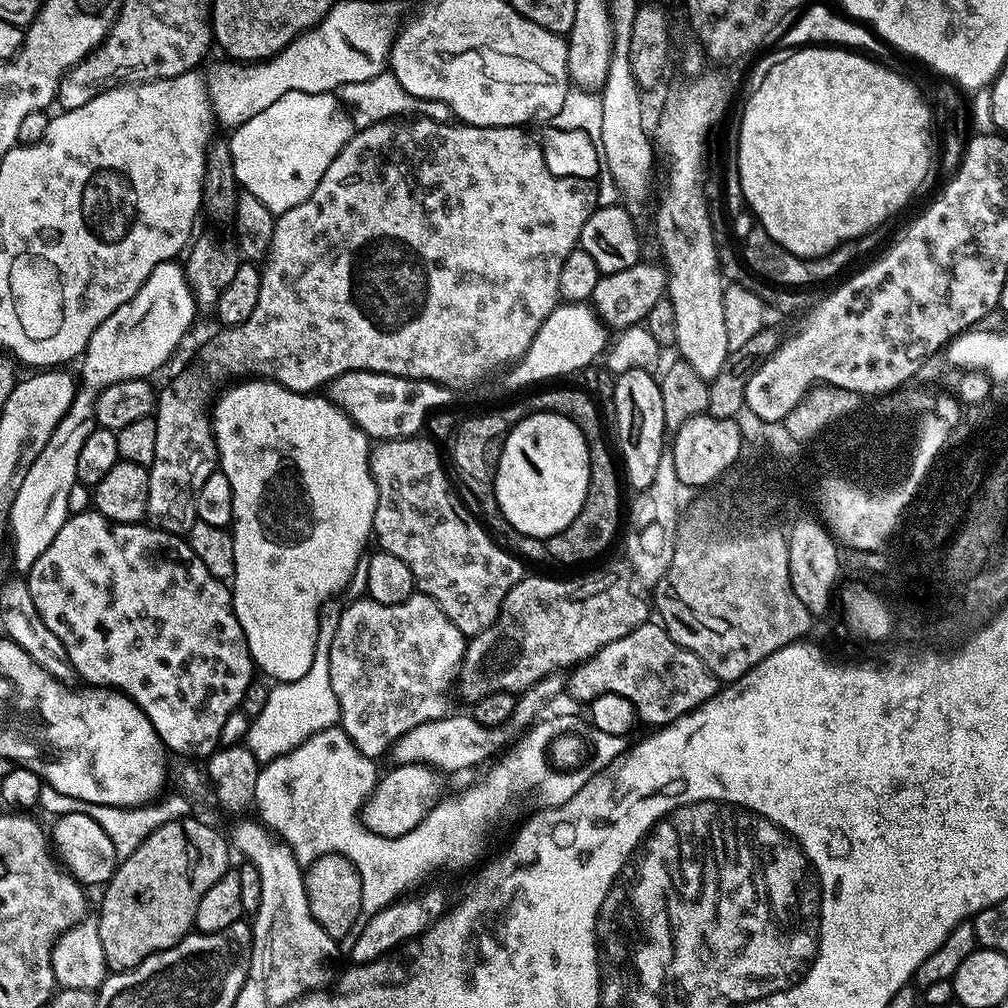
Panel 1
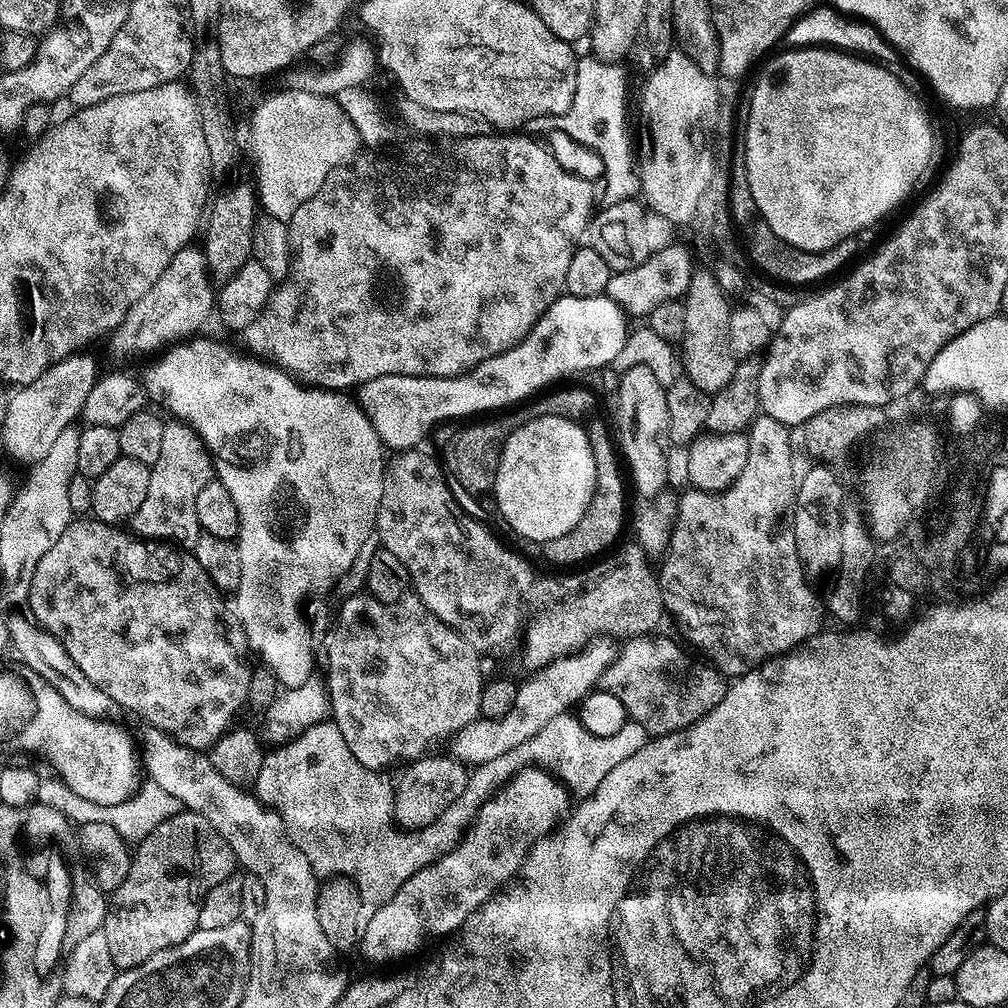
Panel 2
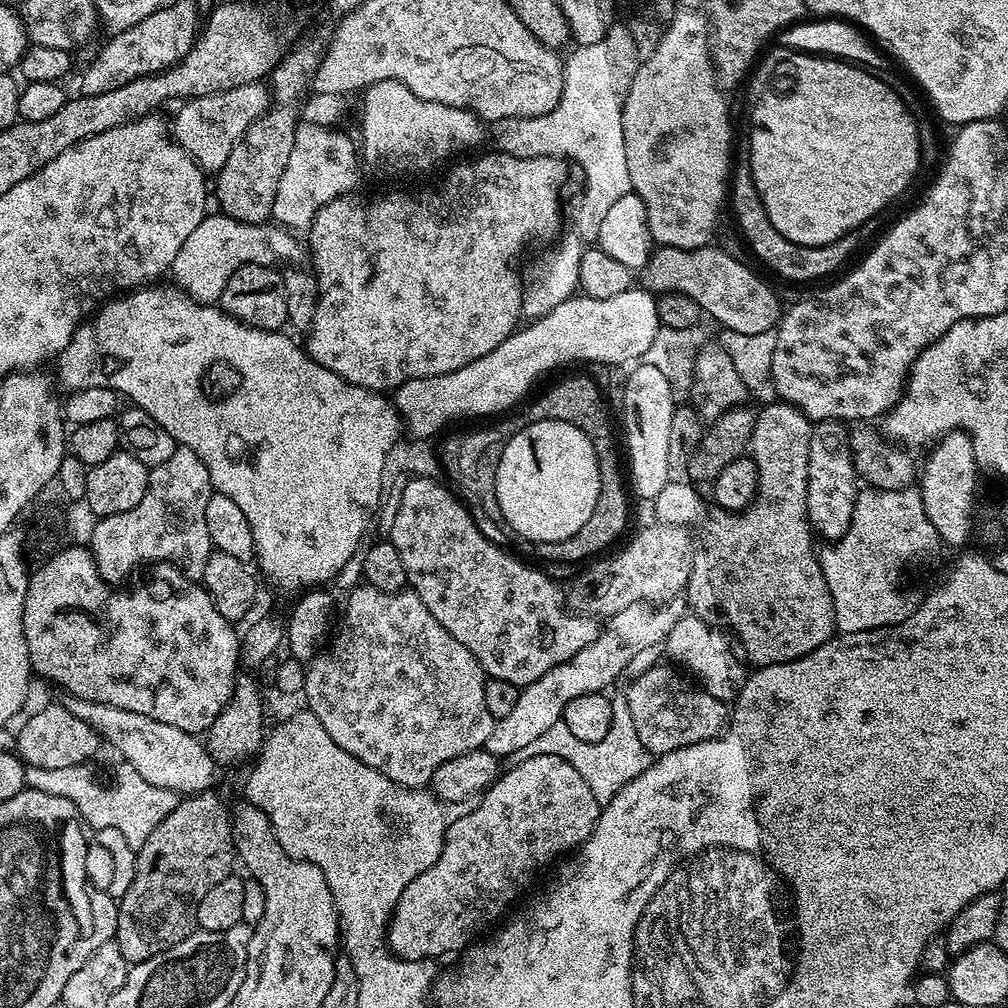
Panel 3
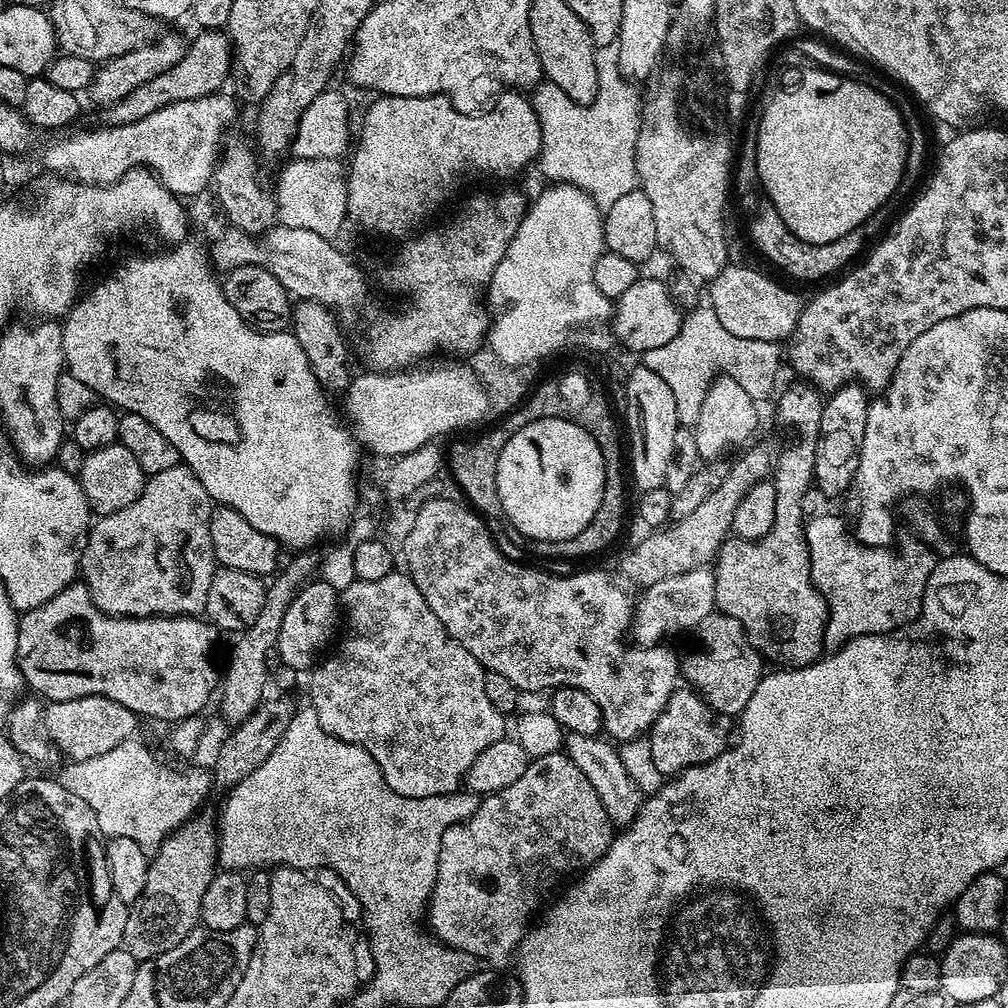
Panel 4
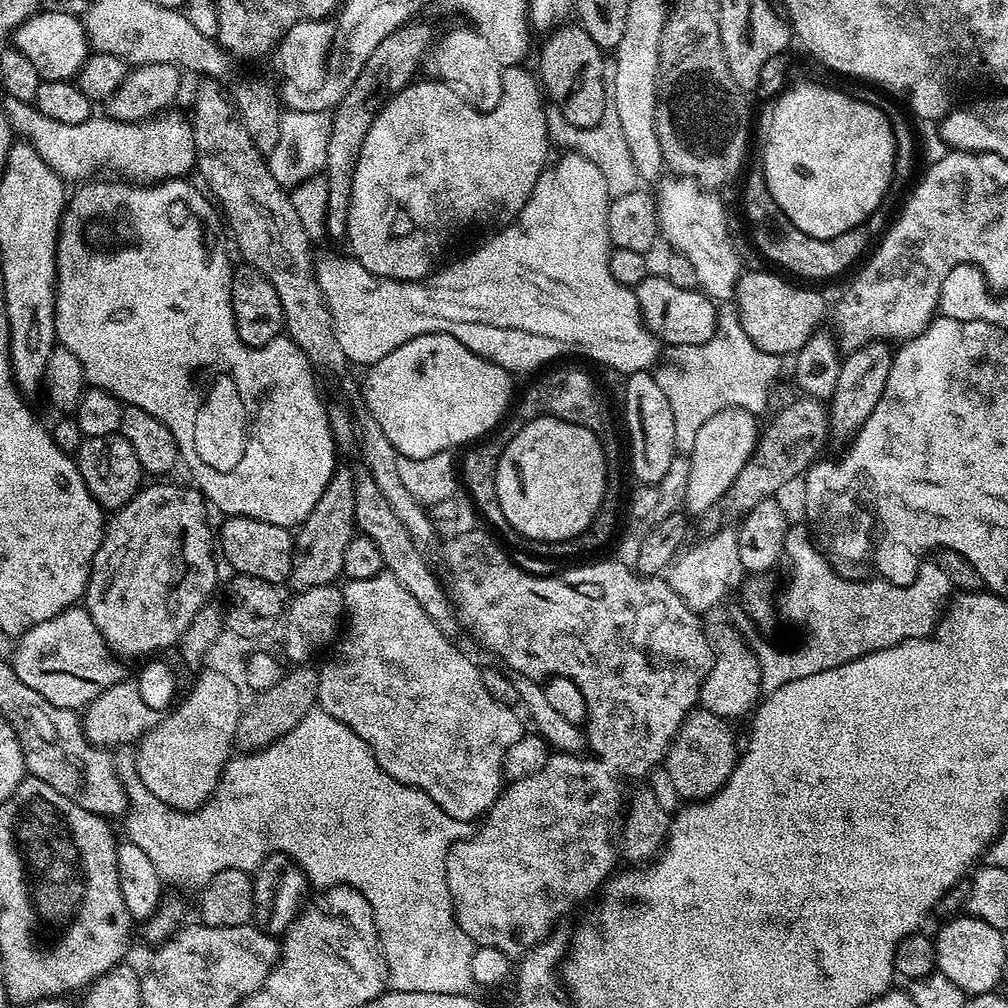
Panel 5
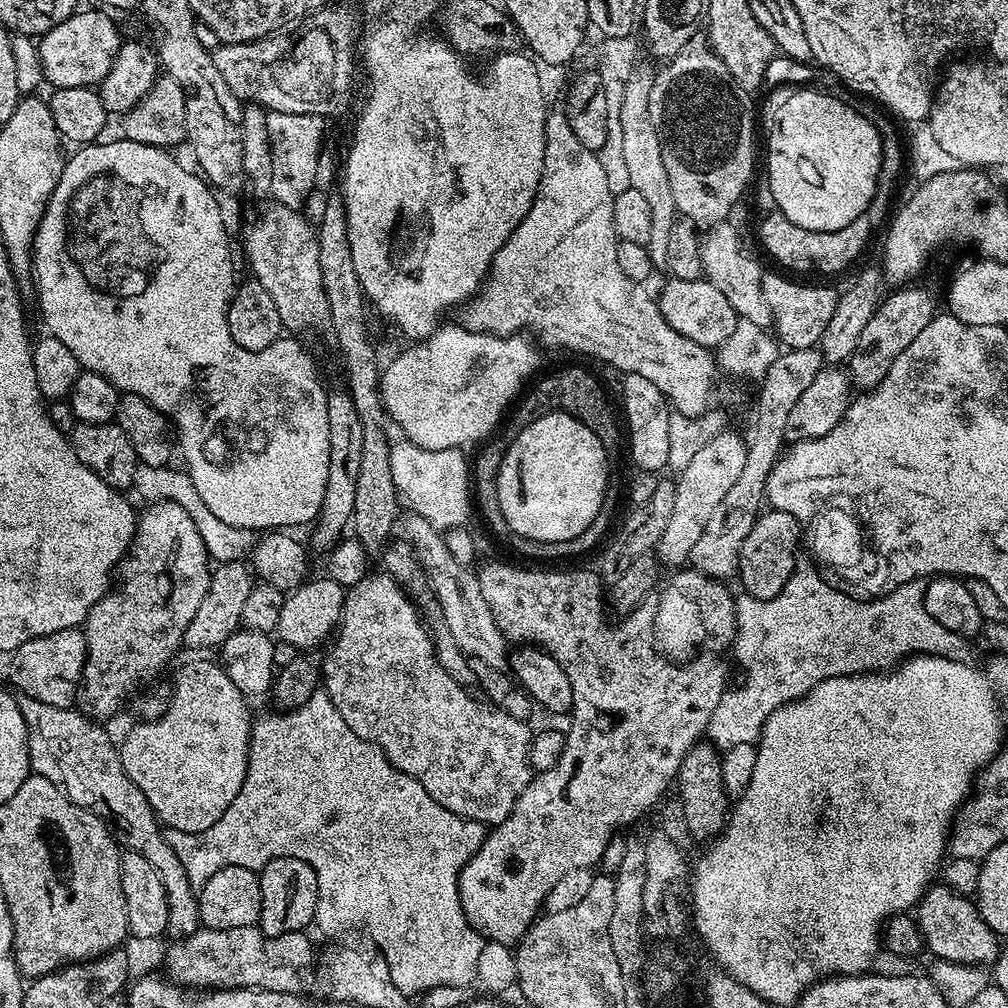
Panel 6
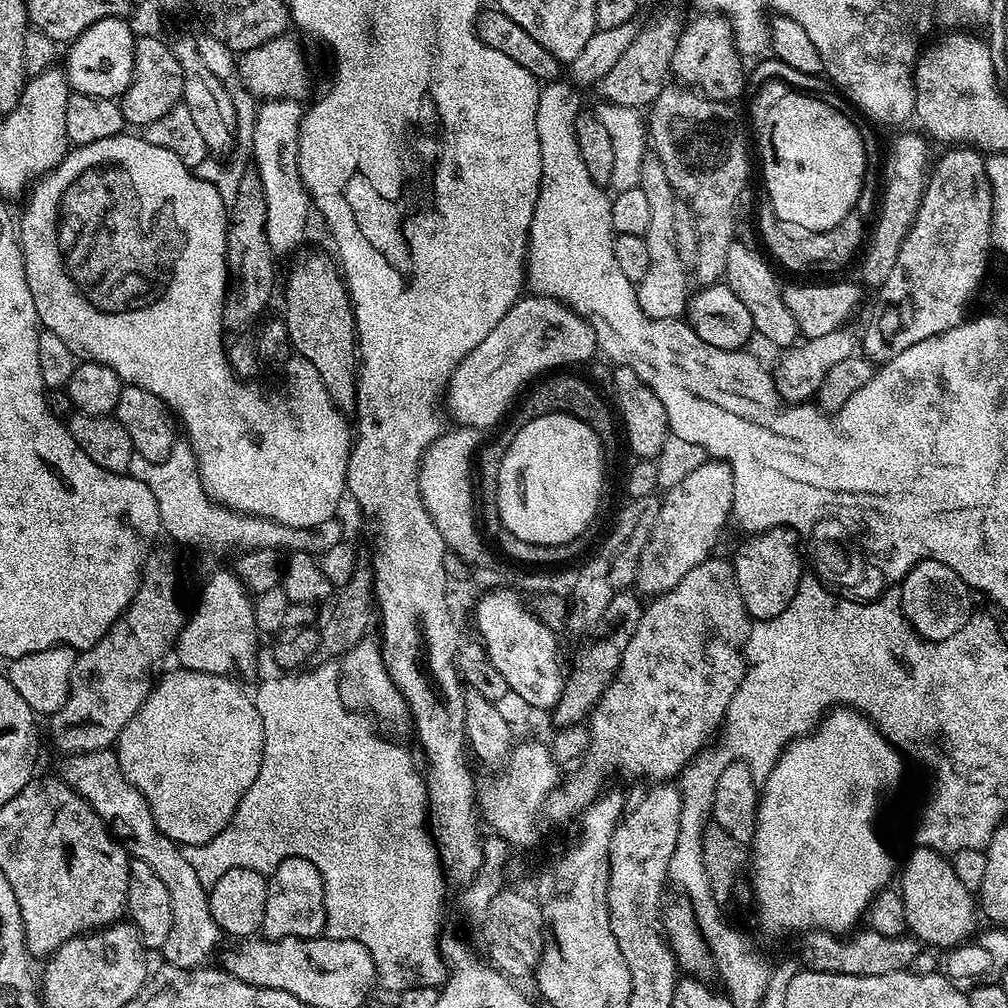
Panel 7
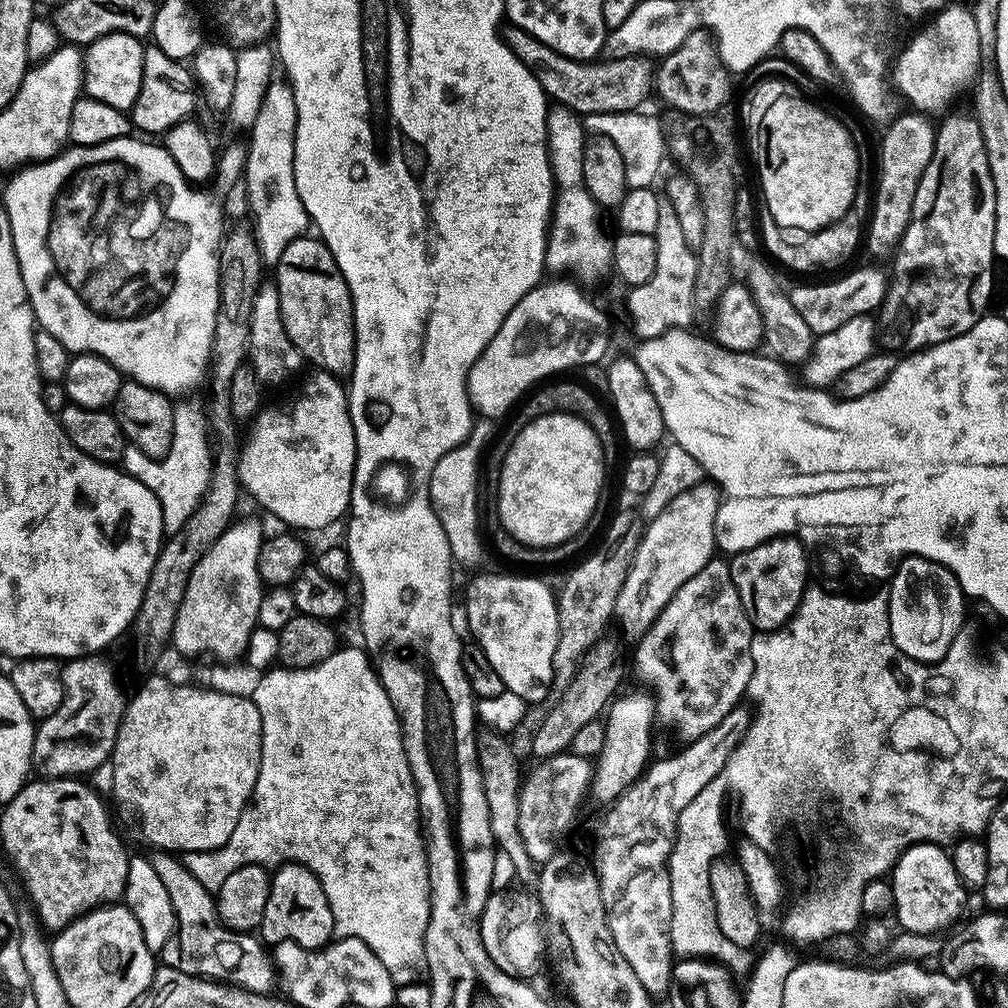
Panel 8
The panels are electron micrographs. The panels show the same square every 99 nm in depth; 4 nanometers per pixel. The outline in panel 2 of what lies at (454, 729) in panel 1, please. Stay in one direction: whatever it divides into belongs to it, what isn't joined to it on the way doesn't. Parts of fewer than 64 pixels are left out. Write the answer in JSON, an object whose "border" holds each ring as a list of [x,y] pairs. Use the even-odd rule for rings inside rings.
{"border":[[[596,636],[579,651],[535,669],[528,680],[519,683],[510,713],[504,714],[500,719],[481,717],[470,726],[463,727],[450,741],[451,755],[466,766],[476,767],[529,741],[551,719],[573,709],[597,687],[602,674],[609,668],[619,649],[613,637]]]}

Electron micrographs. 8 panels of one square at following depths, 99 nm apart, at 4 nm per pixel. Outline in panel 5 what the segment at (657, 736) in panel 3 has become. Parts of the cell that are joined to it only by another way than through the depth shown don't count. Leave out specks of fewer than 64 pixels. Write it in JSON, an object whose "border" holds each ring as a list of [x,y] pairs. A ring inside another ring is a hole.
{"border":[[[701,706],[689,712],[682,722],[682,726],[676,731],[676,739],[668,748],[668,755],[662,761],[663,771],[668,771],[668,780],[672,783],[673,790],[681,796],[681,801],[706,800],[722,790],[722,786],[736,769],[738,759],[731,726],[733,725],[727,719]]]}

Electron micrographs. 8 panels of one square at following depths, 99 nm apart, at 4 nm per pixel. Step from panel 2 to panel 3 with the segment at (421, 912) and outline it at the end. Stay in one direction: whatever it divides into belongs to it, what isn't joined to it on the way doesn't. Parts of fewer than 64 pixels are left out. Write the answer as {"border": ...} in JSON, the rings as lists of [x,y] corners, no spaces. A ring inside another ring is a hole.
{"border":[[[548,752],[530,755],[517,759],[513,768],[505,767],[499,773],[473,803],[470,814],[462,814],[462,818],[448,827],[438,862],[434,862],[430,870],[422,870],[422,874],[402,890],[402,898],[398,898],[388,922],[386,937],[394,955],[404,960],[435,961],[436,956],[463,953],[481,935],[483,928],[490,927],[515,902],[516,895],[531,882],[539,868],[546,867],[563,852],[579,849],[591,838],[602,804],[594,798],[590,786],[586,786],[580,768],[560,768],[559,758]]]}

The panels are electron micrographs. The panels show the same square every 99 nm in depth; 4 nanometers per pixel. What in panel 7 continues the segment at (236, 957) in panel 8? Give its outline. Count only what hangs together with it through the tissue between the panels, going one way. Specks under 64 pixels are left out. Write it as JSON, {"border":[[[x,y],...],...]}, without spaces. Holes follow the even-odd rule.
{"border":[[[115,751],[73,752],[61,760],[64,761],[60,764],[59,779],[73,788],[100,815],[100,819],[108,825],[109,832],[124,845],[124,851],[129,857],[146,862],[146,866],[150,866],[150,870],[154,870],[154,874],[158,874],[158,879],[166,886],[170,894],[170,911],[174,914],[174,926],[170,926],[170,938],[166,938],[164,943],[163,959],[179,968],[205,967],[211,961],[208,959],[211,958],[212,951],[219,946],[220,940],[222,941],[222,933],[210,914],[208,889],[202,886],[202,882],[198,882],[198,873],[190,867],[190,862],[186,862],[183,847],[166,838],[166,834],[158,830],[146,798],[142,798],[142,794],[122,774]]]}

